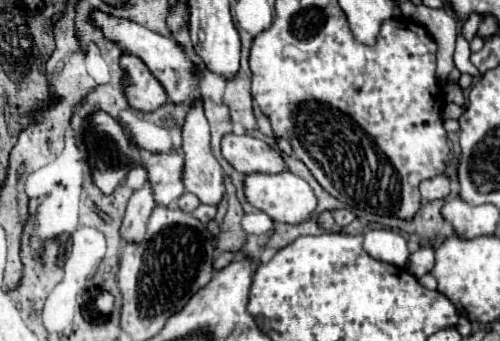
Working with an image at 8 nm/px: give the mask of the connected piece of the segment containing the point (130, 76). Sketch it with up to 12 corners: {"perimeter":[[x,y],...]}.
{"perimeter":[[123,55],[127,101],[155,111],[167,101],[163,85],[135,55]]}

